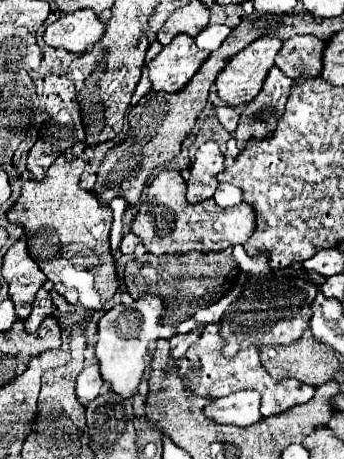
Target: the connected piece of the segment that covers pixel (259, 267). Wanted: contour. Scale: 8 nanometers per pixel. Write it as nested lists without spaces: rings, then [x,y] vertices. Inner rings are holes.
[[[243,245],[233,247],[233,257],[235,257],[235,261],[237,261],[239,269],[241,269],[241,271],[245,271],[245,273],[249,273],[251,277],[271,273],[269,265],[265,263],[265,255],[261,255],[261,259],[249,259],[249,255],[245,255]]]

